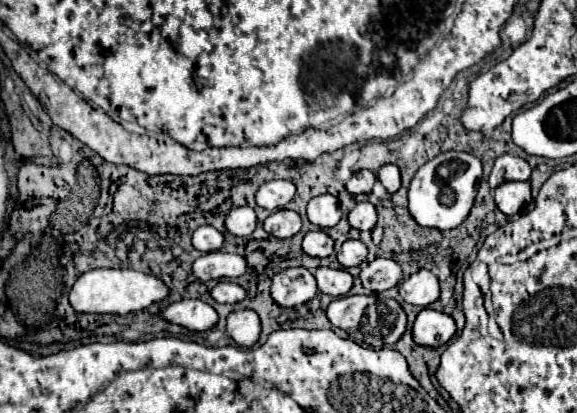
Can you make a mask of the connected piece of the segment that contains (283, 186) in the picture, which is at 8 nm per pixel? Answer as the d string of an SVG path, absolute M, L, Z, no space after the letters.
M268 181L264 185L260 185L260 189L256 191L256 203L268 211L276 211L286 207L286 203L294 197L296 187L290 181Z

